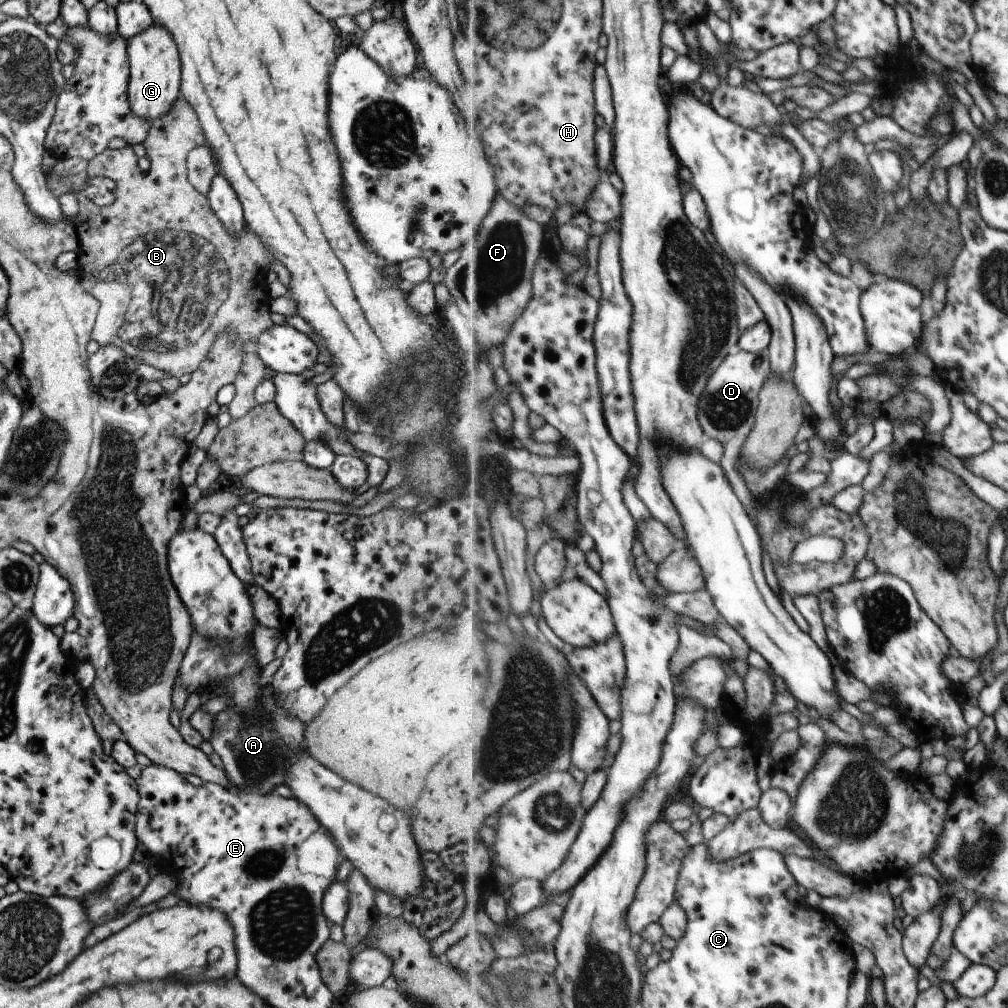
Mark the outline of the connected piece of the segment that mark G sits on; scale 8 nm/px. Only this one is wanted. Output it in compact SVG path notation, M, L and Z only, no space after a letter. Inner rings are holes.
M153 22L126 39L126 47L129 73L126 95L129 110L144 120L153 120L166 113L179 96L180 60L177 58L177 48L169 32Z

